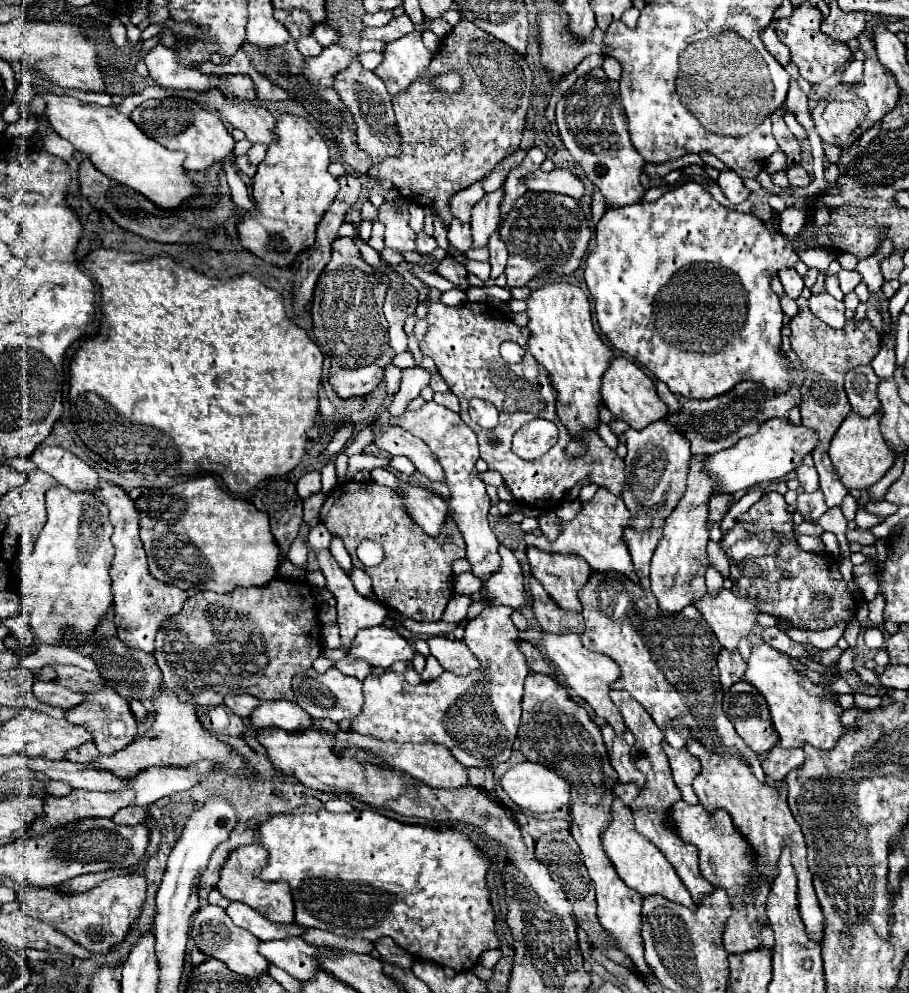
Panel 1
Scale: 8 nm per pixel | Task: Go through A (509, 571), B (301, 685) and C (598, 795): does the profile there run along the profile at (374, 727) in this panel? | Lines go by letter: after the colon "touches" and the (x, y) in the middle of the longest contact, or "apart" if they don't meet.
A: touches (498, 603)
B: touches (362, 703)
C: touches (521, 704)

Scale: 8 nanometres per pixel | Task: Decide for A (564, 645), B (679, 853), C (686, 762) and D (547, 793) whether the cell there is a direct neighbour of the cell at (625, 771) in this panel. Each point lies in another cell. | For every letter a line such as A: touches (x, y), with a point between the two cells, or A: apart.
A: touches (615, 732)
B: touches (634, 759)
C: apart
D: apart

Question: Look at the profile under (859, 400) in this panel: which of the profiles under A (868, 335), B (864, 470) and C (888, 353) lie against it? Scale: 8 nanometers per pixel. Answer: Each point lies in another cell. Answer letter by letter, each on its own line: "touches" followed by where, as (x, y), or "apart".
A: touches (844, 387)
B: touches (864, 416)
C: touches (874, 372)

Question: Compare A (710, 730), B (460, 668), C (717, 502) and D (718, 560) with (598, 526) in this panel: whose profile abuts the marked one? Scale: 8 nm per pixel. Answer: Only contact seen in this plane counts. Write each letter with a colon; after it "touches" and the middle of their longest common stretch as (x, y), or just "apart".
A: touches (617, 573)
B: apart
C: apart
D: apart

